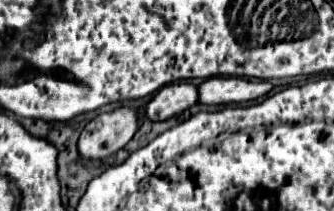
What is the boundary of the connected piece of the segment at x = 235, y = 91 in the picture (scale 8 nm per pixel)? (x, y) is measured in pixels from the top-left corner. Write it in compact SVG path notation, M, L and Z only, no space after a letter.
M211 77L203 81L199 91L199 103L203 105L229 105L265 97L273 85L269 81L247 81L241 77Z

